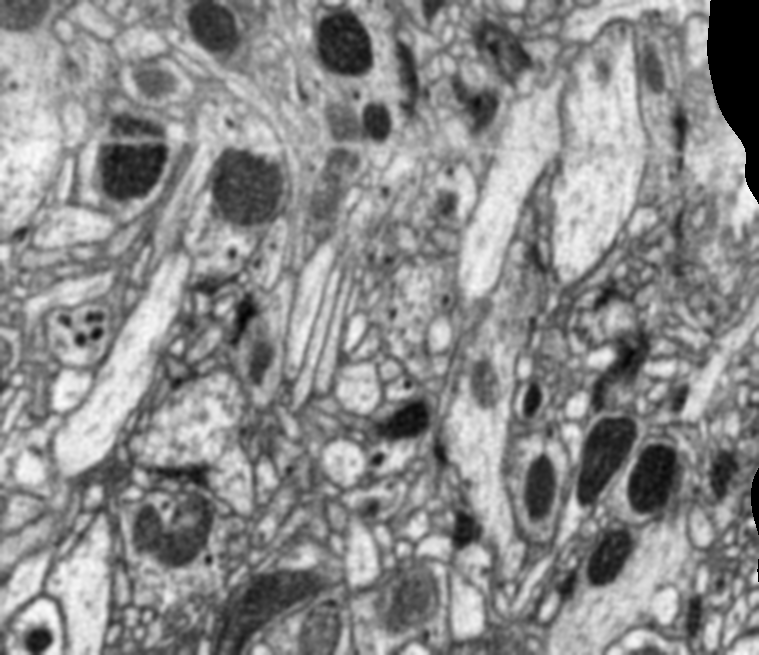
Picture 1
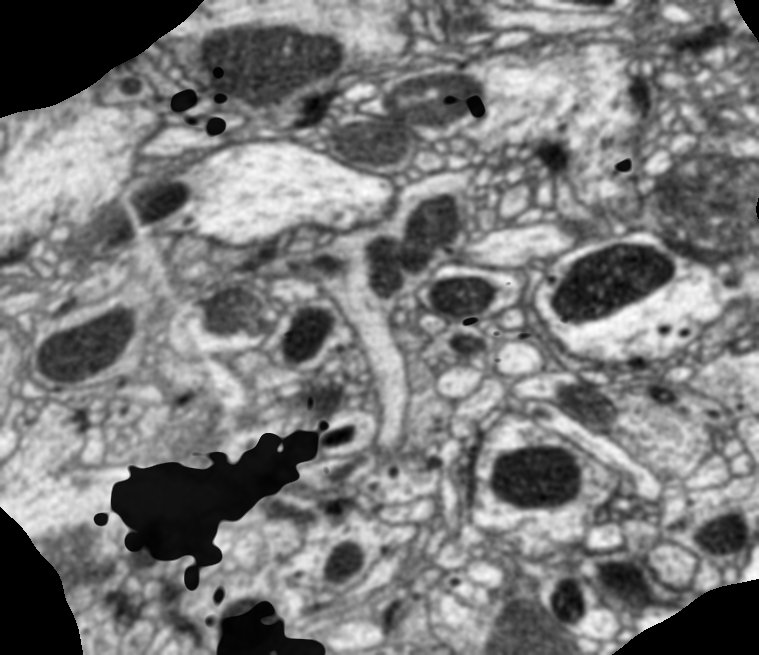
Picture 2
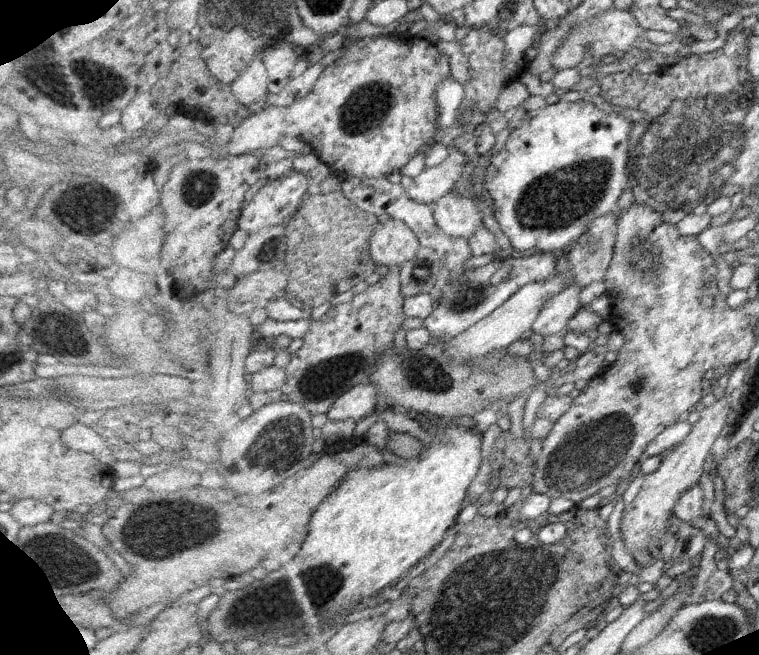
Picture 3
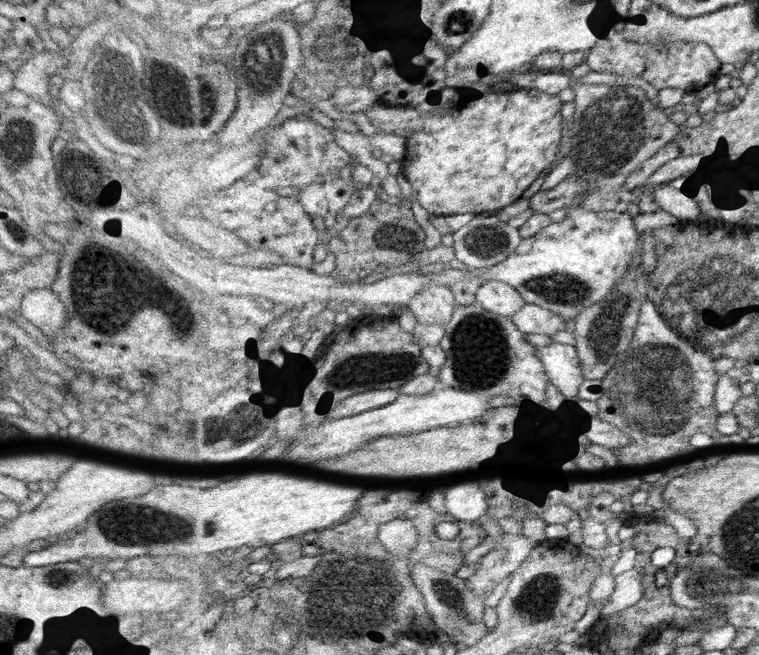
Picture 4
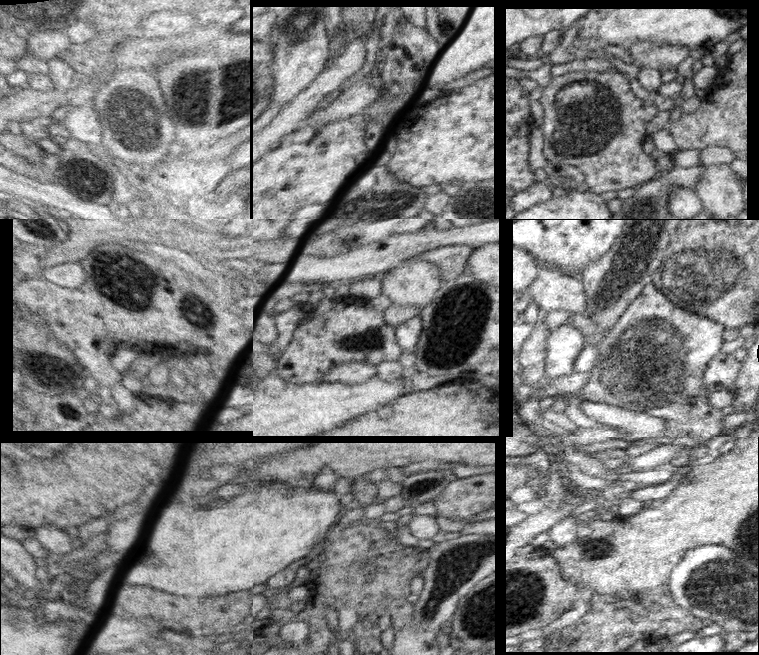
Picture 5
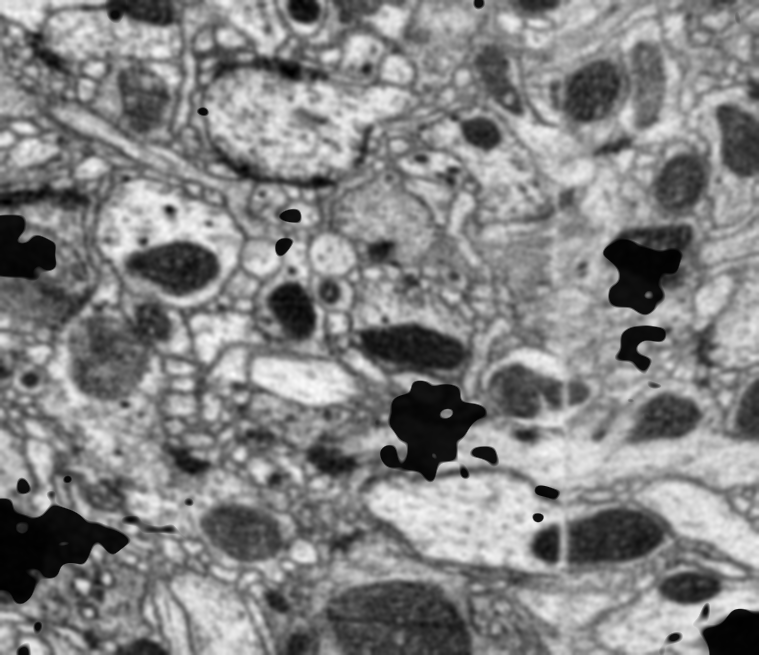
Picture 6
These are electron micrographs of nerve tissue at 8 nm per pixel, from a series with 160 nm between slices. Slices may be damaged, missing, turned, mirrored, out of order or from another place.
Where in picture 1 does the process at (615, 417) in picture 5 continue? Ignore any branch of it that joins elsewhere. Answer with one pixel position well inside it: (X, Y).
(467, 607)

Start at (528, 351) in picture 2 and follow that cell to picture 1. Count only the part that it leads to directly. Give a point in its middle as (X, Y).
(344, 463)

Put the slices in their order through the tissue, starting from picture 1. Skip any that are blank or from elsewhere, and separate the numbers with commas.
1, 5, 4, 6, 3, 2

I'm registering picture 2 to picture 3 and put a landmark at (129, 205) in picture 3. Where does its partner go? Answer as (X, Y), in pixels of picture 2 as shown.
(286, 595)

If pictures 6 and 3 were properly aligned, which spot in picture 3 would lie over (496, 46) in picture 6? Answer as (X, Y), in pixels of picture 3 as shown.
(156, 112)

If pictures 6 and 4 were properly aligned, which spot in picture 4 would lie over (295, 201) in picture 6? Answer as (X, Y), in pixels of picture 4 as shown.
(458, 234)

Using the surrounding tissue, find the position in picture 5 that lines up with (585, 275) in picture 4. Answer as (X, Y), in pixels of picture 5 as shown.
(596, 243)

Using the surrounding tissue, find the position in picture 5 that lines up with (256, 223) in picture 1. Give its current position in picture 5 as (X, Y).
(272, 218)

